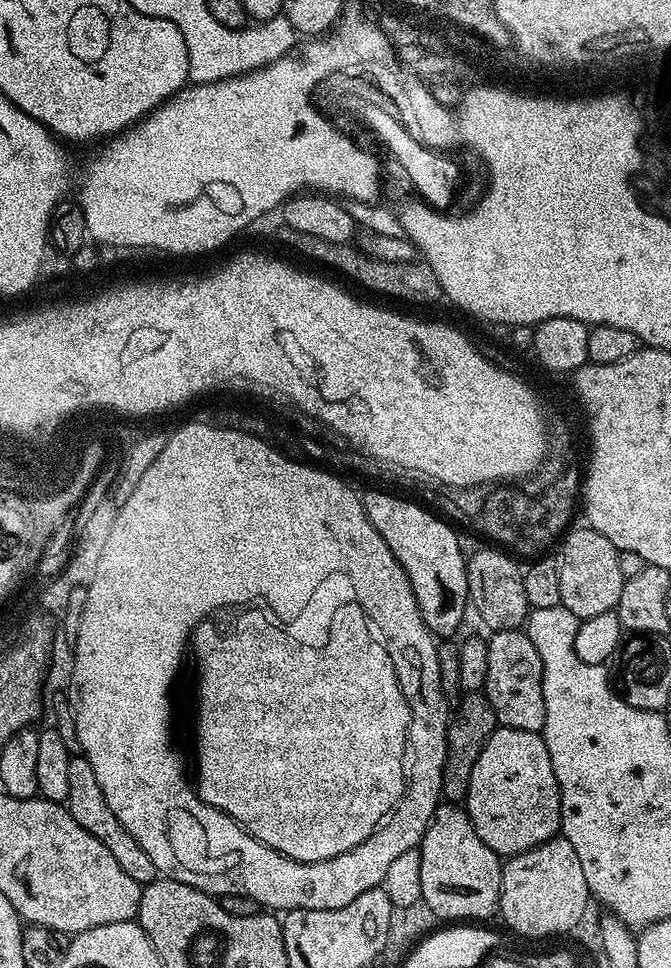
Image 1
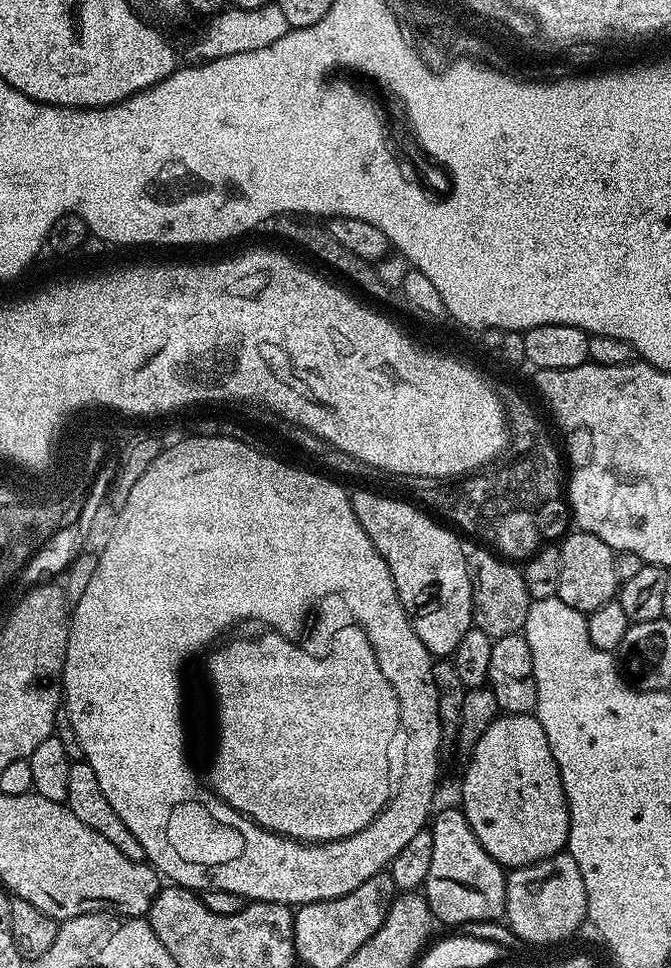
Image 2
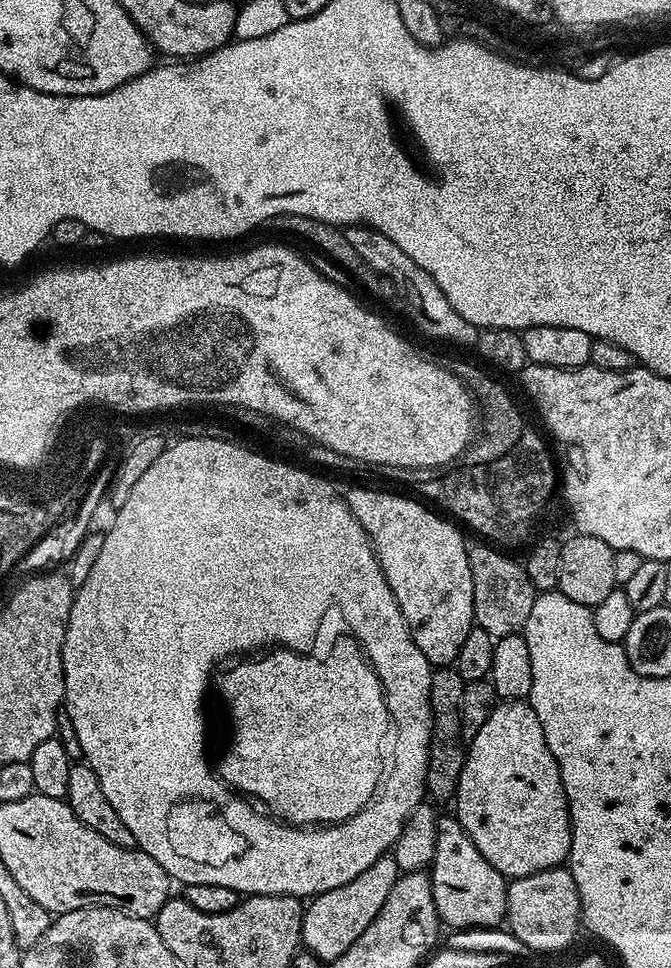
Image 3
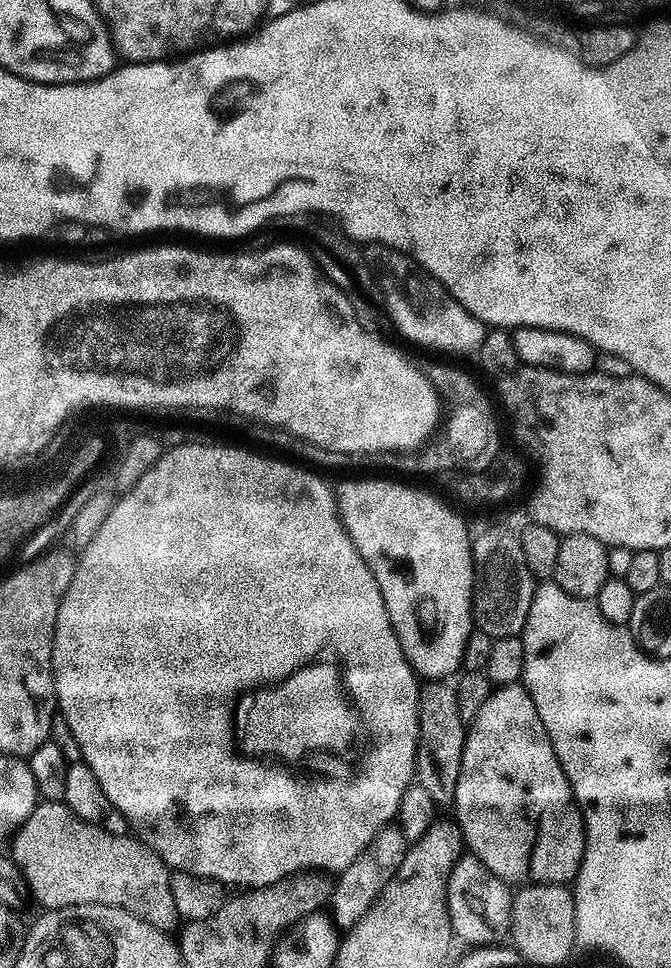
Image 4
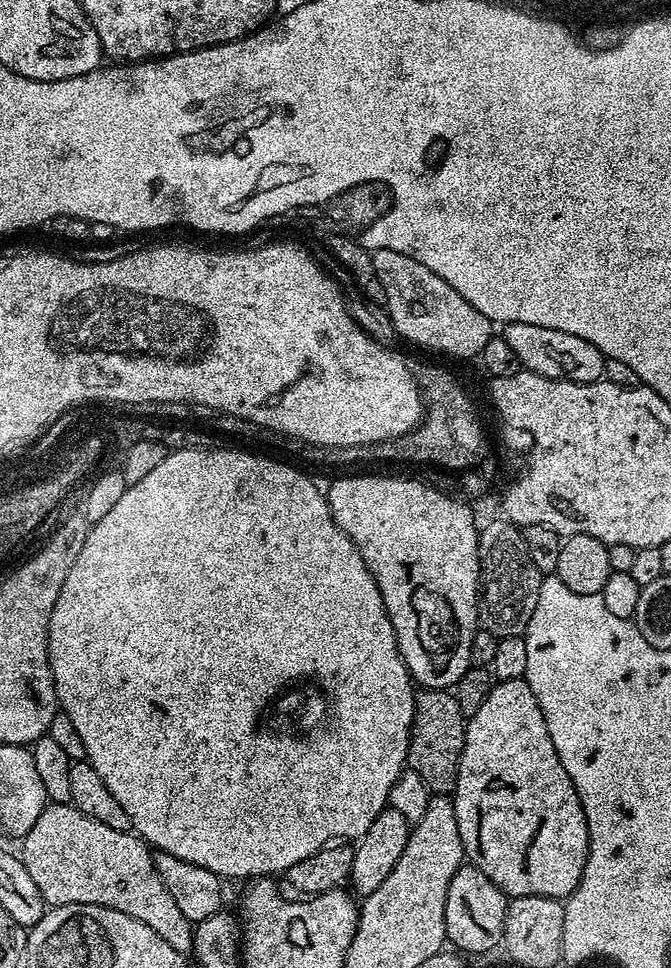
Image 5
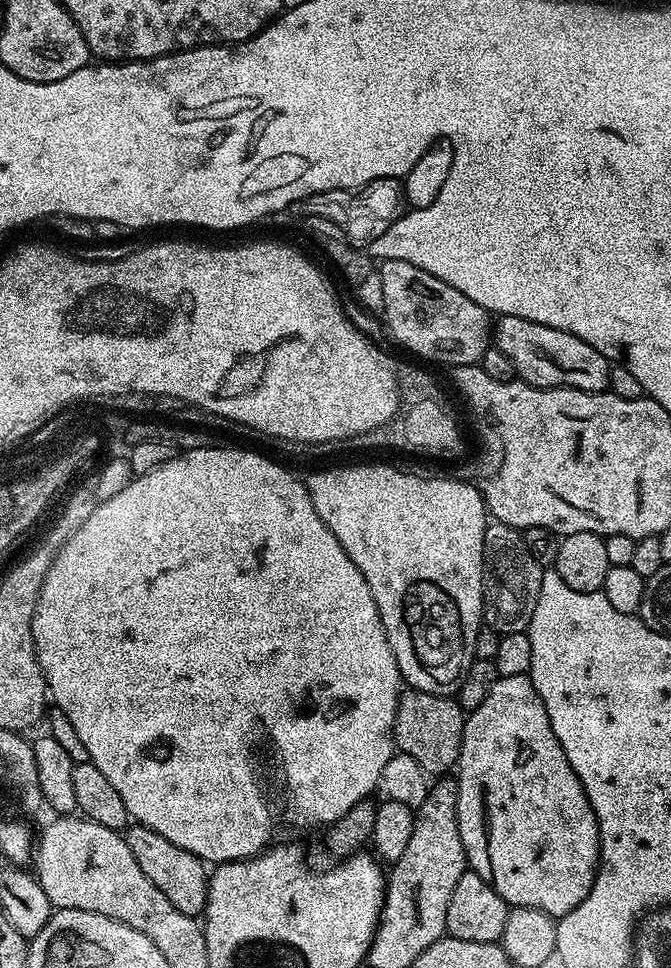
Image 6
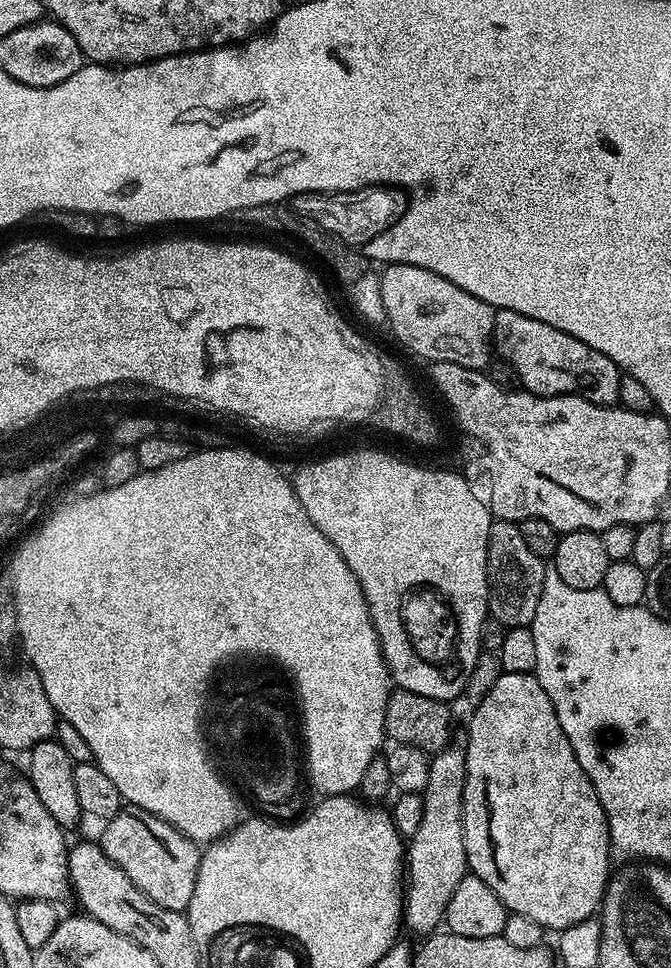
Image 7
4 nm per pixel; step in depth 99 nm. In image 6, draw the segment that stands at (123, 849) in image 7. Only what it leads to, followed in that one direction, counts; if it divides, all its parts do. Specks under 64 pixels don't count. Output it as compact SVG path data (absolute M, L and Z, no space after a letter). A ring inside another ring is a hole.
M132 826L127 829L126 839L134 858L138 858L138 866L142 866L142 874L170 898L170 903L182 914L199 917L208 905L209 869L205 861L199 860L194 854L182 850L182 846L174 846L170 838L162 838L154 830L143 826ZM205 868L205 869L204 869Z

